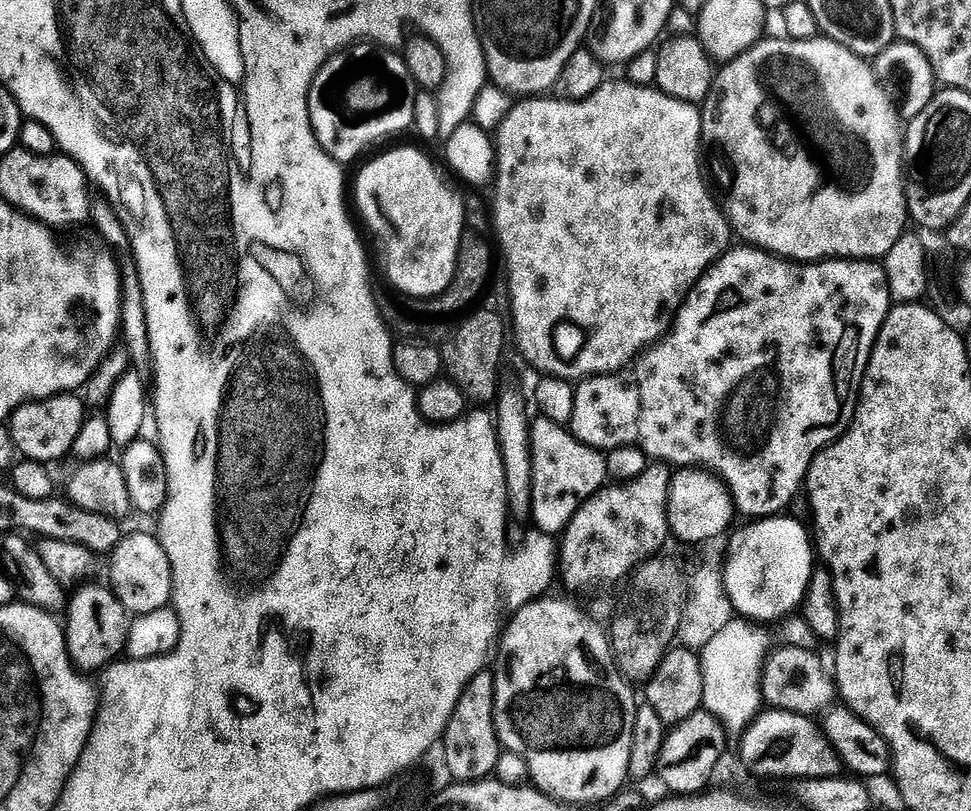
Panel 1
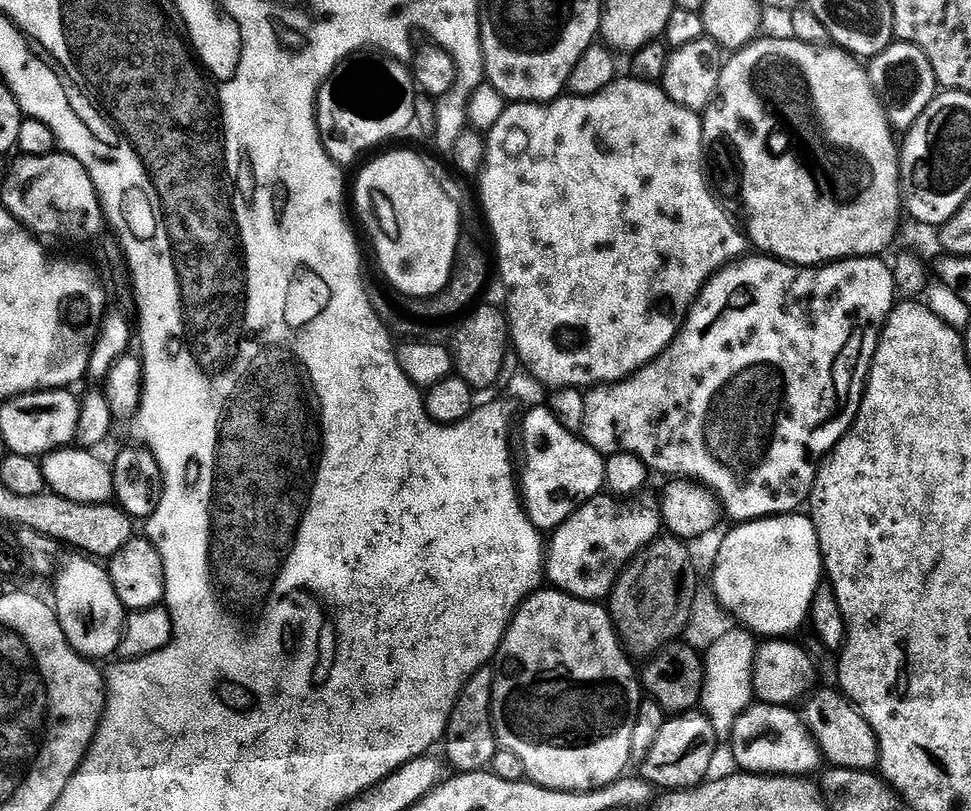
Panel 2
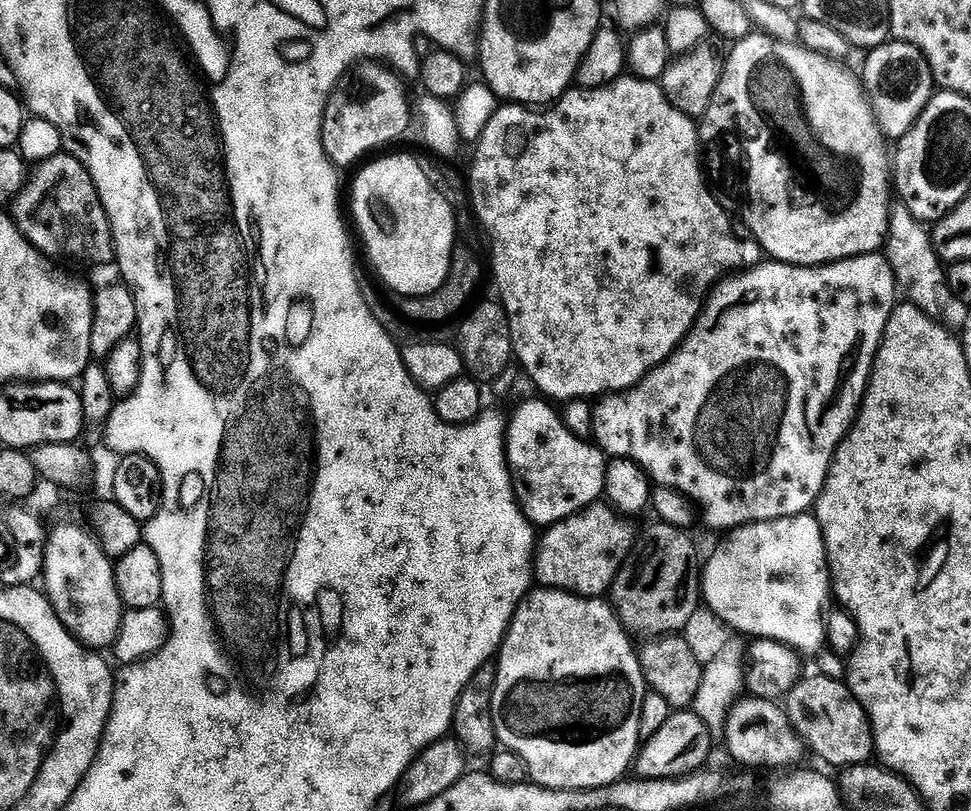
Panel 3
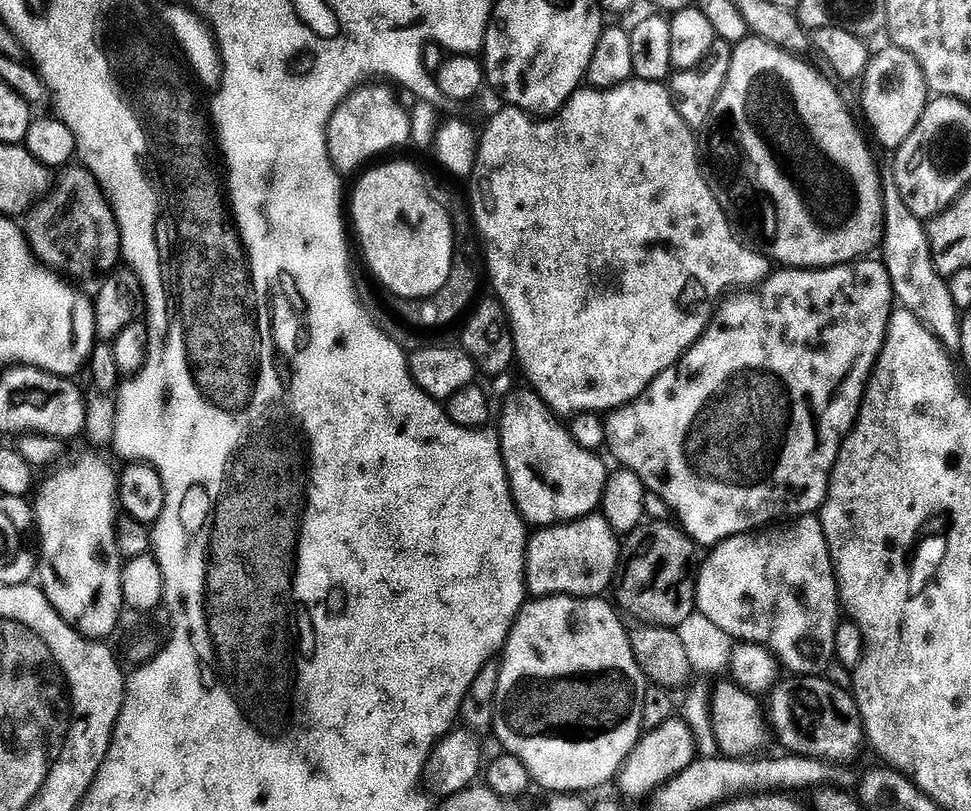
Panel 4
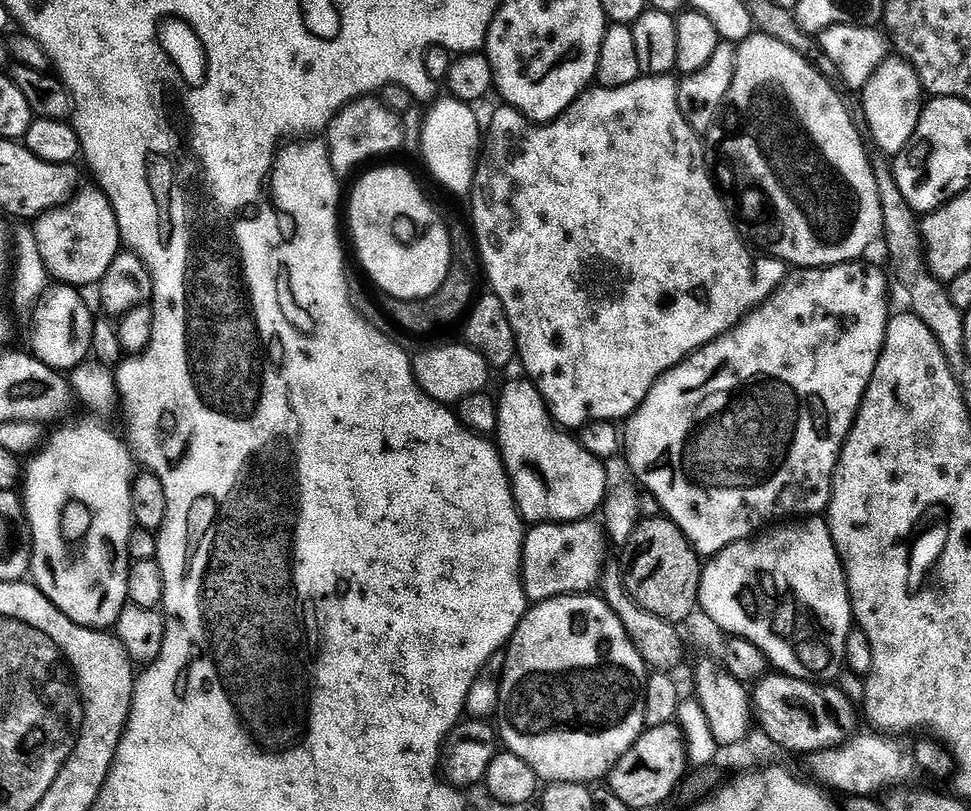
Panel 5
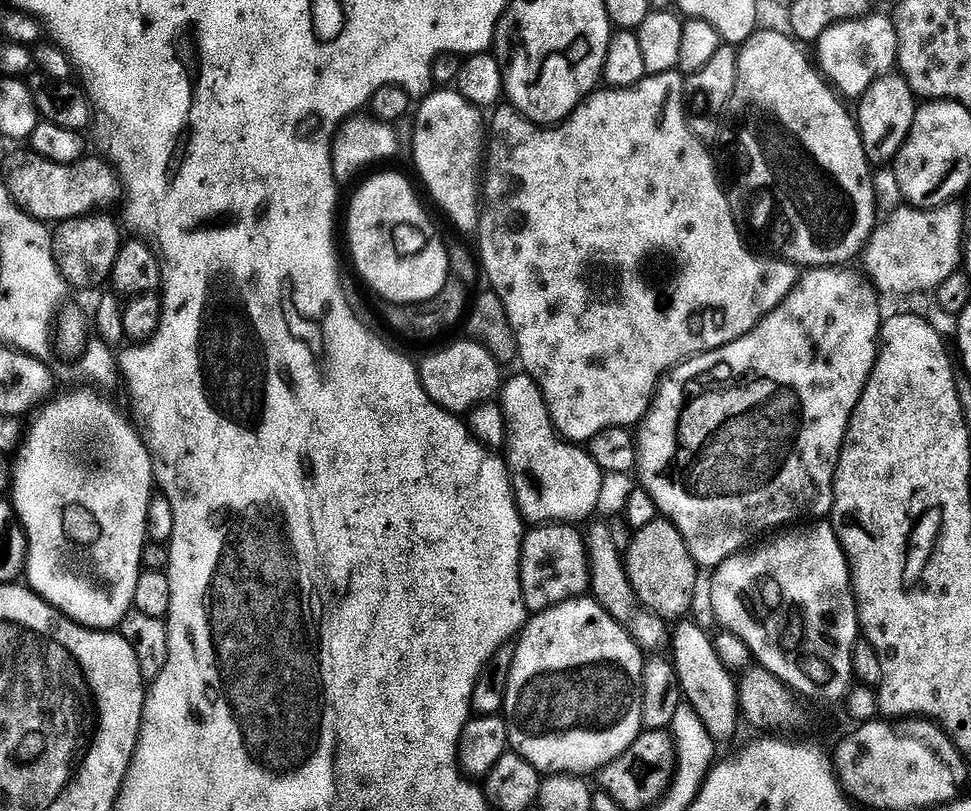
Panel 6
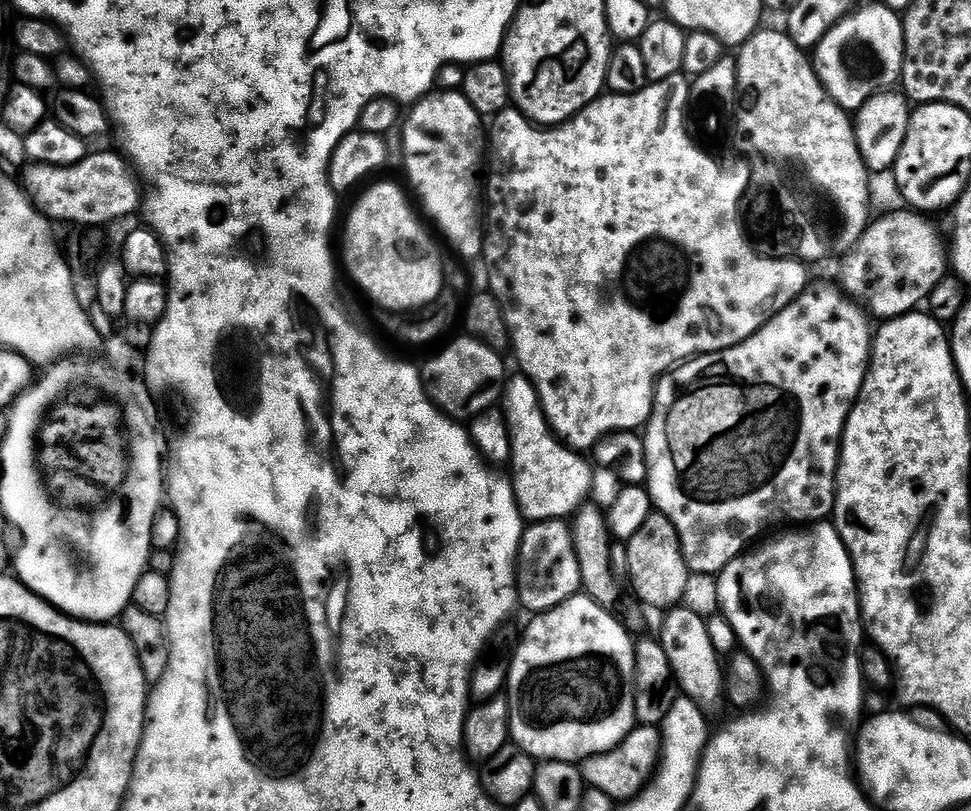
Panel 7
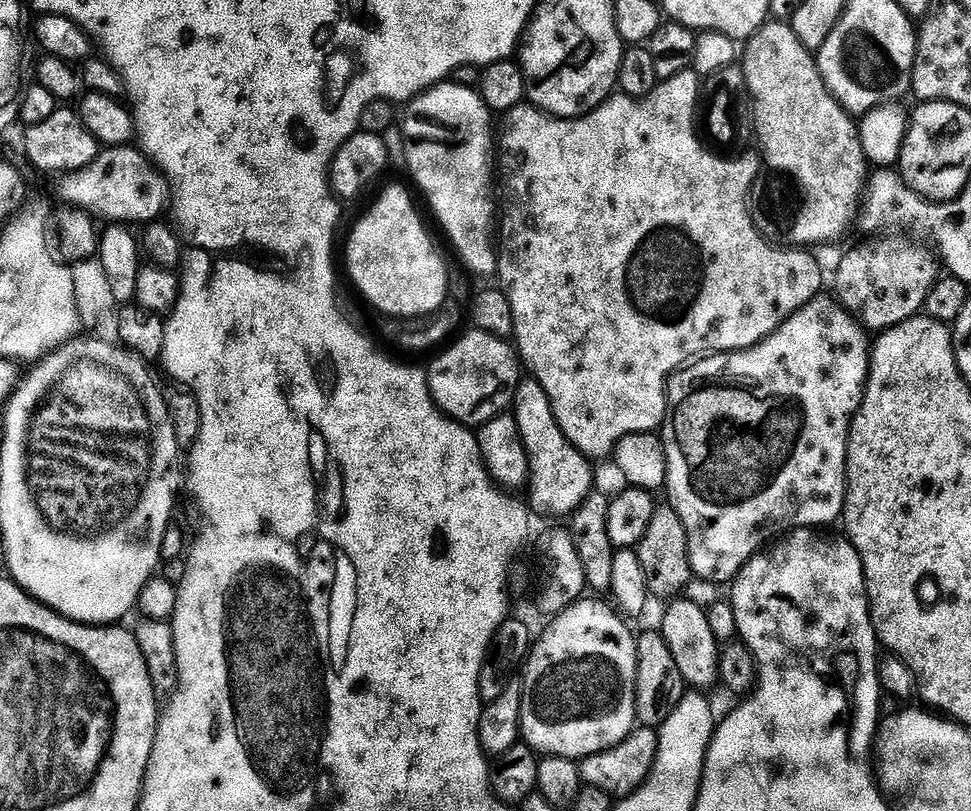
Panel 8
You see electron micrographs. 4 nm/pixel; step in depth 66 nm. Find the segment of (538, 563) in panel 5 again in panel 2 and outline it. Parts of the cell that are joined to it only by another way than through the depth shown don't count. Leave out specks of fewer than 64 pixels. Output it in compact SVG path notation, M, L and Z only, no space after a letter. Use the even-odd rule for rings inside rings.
M611 494L595 496L551 533L542 568L553 589L593 602L604 602L611 597L616 579L628 561L641 555L662 532L662 516L655 507L631 508L628 504Z

